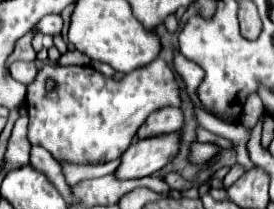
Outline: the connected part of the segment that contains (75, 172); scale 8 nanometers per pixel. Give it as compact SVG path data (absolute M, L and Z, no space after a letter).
M120 157L108 163L94 163L94 165L76 165L76 163L60 163L62 173L66 177L68 185L76 185L78 181L93 179L108 175L112 171L116 171L116 167L120 165Z

